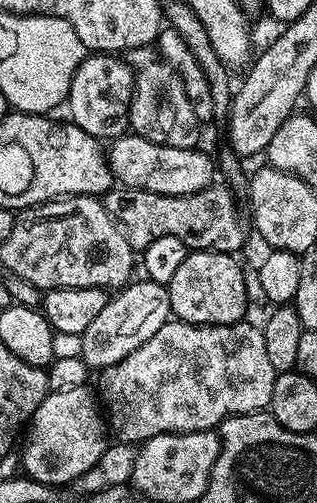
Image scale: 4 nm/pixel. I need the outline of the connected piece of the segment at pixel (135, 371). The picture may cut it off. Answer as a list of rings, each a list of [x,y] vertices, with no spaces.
[[[169,319],[138,351],[130,351],[126,359],[103,370],[99,374],[98,393],[111,432],[113,429],[121,442],[143,443],[163,433],[212,431],[228,417],[267,410],[272,403],[277,372],[266,352],[263,328],[248,324],[243,320],[233,325],[191,325]]]

